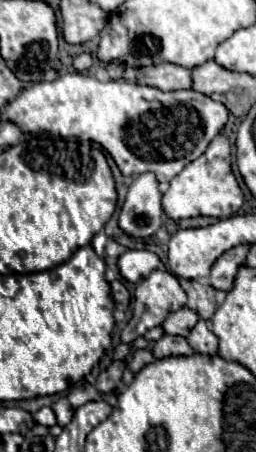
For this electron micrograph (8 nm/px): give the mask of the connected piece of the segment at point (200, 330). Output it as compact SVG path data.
M200 319L190 335L188 335L188 345L196 351L196 353L202 353L202 355L216 355L218 351L218 337L208 329L206 321Z

